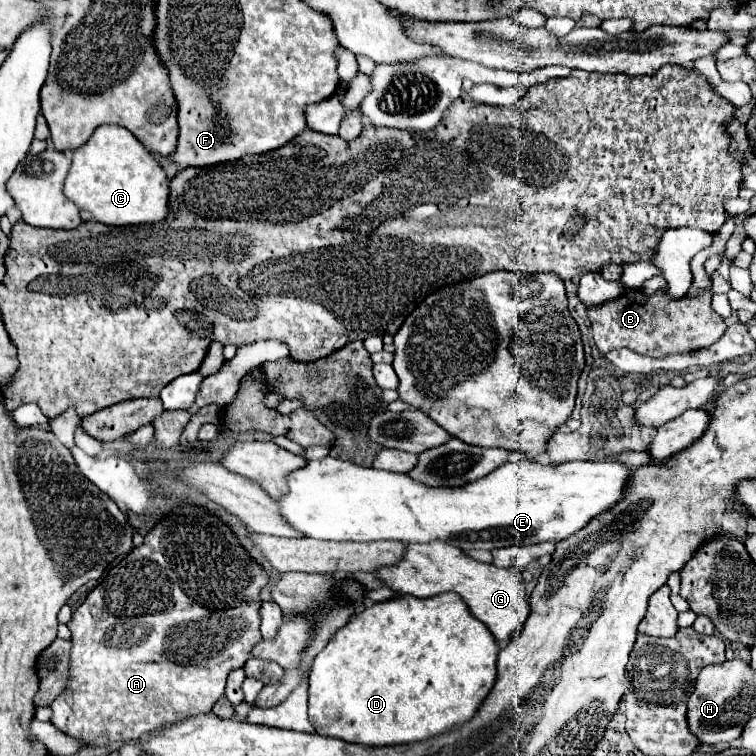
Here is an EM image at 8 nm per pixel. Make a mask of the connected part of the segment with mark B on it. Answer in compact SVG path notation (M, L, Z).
M626 289L618 299L586 307L586 315L592 323L594 343L600 351L626 347L638 355L666 357L706 349L724 335L726 323L710 309L710 299L712 289L704 289L696 297L684 295L678 299L672 297L668 289L662 289L654 295L646 295L642 289Z

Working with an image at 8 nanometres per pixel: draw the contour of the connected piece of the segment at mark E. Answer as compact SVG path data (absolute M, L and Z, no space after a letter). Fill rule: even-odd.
M328 455L288 473L288 493L274 501L290 527L312 539L396 539L406 543L442 539L462 551L492 551L494 547L564 541L624 499L632 471L618 461L570 461L562 465L508 461L486 479L462 489L444 489L420 485L406 473L360 467Z

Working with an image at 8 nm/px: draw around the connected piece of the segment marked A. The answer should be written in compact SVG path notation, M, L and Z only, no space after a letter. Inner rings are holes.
M186 505L186 509L176 509L170 517L162 519L154 531L150 531L144 537L144 545L136 547L132 553L128 553L118 565L114 565L100 581L100 585L96 585L90 595L86 597L86 601L74 611L68 629L72 631L72 651L70 651L70 677L68 677L68 685L66 689L60 693L60 697L50 705L52 709L52 719L50 723L60 729L62 733L74 737L76 741L80 741L82 745L90 745L90 747L106 747L106 745L114 745L114 743L130 743L130 741L138 741L138 737L142 733L154 731L162 725L180 721L188 715L198 715L198 713L208 713L212 709L212 705L224 695L224 687L226 687L226 677L232 669L244 667L244 663L250 659L250 651L252 647L260 641L260 617L258 617L258 609L260 609L260 589L266 585L268 575L262 571L262 567L252 561L246 551L240 547L240 543L236 541L236 537L232 535L232 531L212 513L200 511L192 505Z

